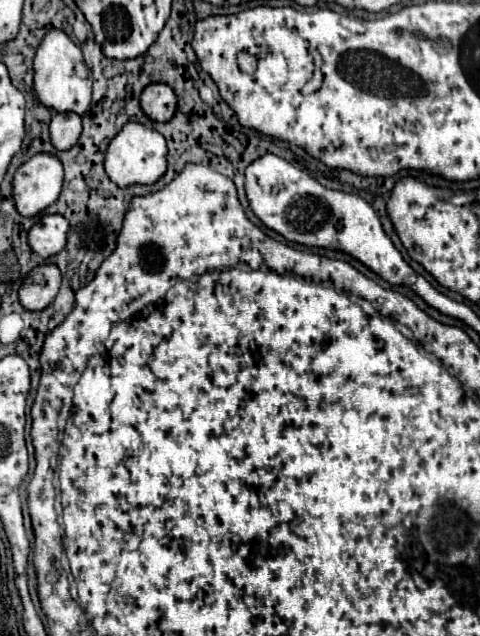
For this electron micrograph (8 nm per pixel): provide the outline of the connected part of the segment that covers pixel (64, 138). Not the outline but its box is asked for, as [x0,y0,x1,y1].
[50,113,82,151]

